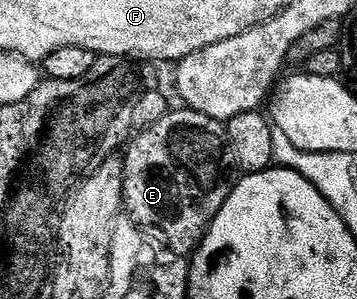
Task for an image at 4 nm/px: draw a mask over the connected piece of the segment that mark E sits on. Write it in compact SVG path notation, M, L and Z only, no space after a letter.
M175 108L166 113L160 123L141 130L125 146L124 164L126 186L122 192L122 200L128 217L130 213L129 220L147 234L155 233L159 237L155 238L177 257L189 258L206 238L210 224L216 219L220 207L224 207L236 181L234 153L226 138L225 124L194 109Z

